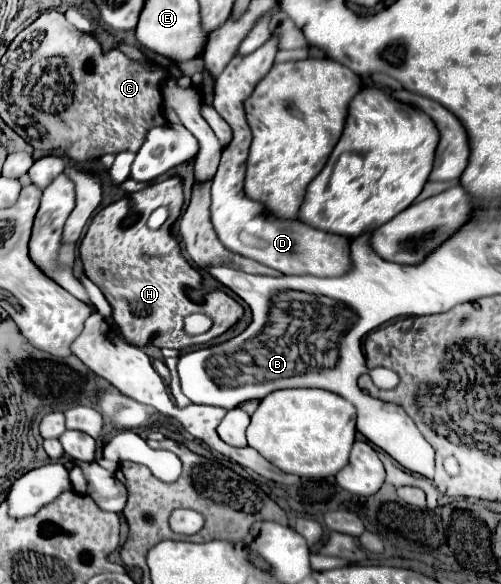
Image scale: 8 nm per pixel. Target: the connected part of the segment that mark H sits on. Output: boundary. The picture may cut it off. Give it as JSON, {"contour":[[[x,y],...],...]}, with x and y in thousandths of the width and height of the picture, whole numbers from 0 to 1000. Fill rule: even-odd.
{"contour":[[[335,303],[204,354],[188,368],[160,416],[168,467],[204,495],[216,519],[224,522],[224,550],[232,553],[244,577],[271,594],[287,594],[303,577],[307,591],[319,598],[335,594],[363,601],[383,591],[407,591],[455,567],[487,539],[483,522],[455,502],[439,495],[423,495],[415,502],[403,498],[403,471],[367,443],[355,413],[339,399],[339,389],[359,372],[359,365],[359,303]],[[323,351],[335,354],[339,368],[319,392],[299,396],[291,389],[291,375],[311,354]],[[379,536],[415,539],[427,546],[427,560],[407,574],[371,574],[363,546]]]}

